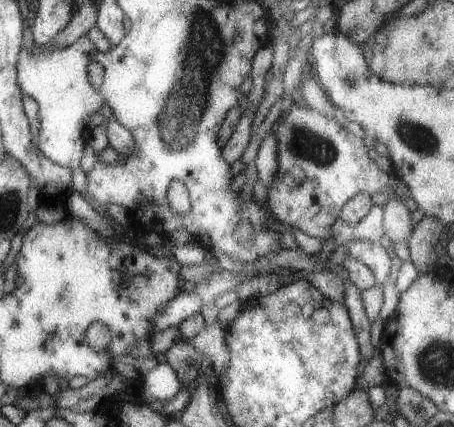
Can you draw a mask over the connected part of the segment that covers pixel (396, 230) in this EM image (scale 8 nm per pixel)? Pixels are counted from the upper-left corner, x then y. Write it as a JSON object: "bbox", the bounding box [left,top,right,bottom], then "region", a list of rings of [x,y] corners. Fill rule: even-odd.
{"bbox":[382,200,412,243],"region":[[[388,200],[382,206],[382,233],[390,243],[406,241],[412,232],[411,211],[399,200]]]}

